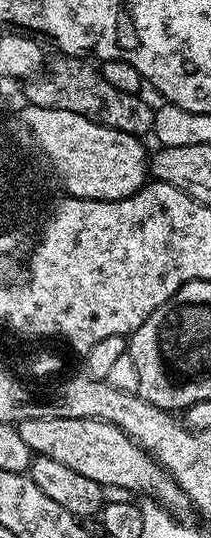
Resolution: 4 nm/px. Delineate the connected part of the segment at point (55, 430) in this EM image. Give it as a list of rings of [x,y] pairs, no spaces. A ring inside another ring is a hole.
[[[29,419],[17,424],[20,438],[34,455],[52,457],[60,465],[81,473],[96,481],[101,487],[119,487],[147,499],[153,499],[173,515],[181,516],[182,511],[191,510],[190,499],[176,485],[176,481],[166,472],[153,455],[149,455],[132,437],[128,437],[116,425],[103,419]]]

